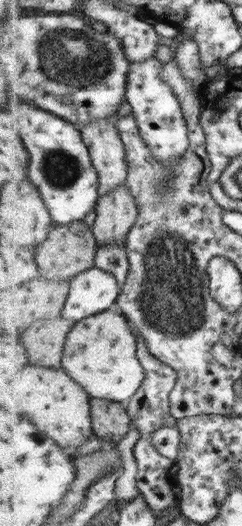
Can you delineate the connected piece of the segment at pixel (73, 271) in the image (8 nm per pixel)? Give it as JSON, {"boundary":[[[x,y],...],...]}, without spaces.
{"boundary":[[[75,221],[65,225],[55,225],[52,232],[36,249],[36,260],[44,278],[51,280],[71,280],[79,273],[96,266],[96,236],[92,227],[83,221]]]}

